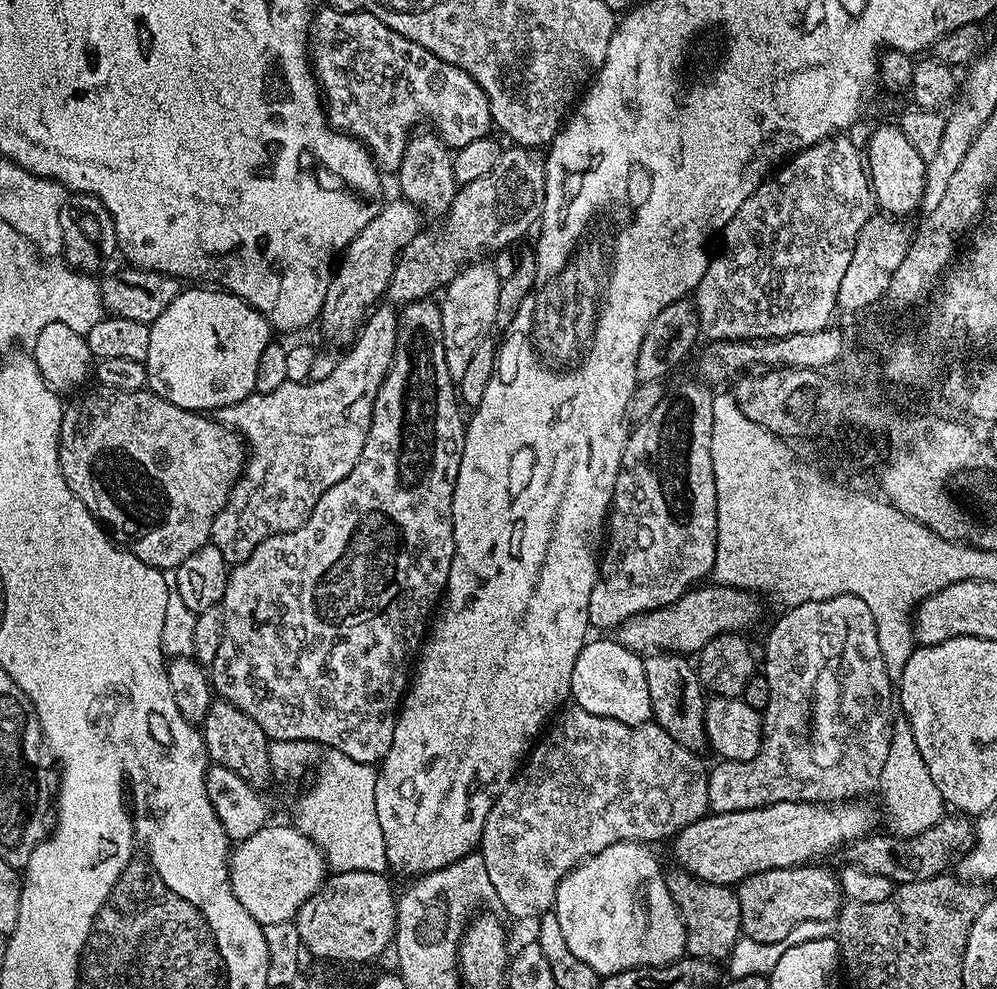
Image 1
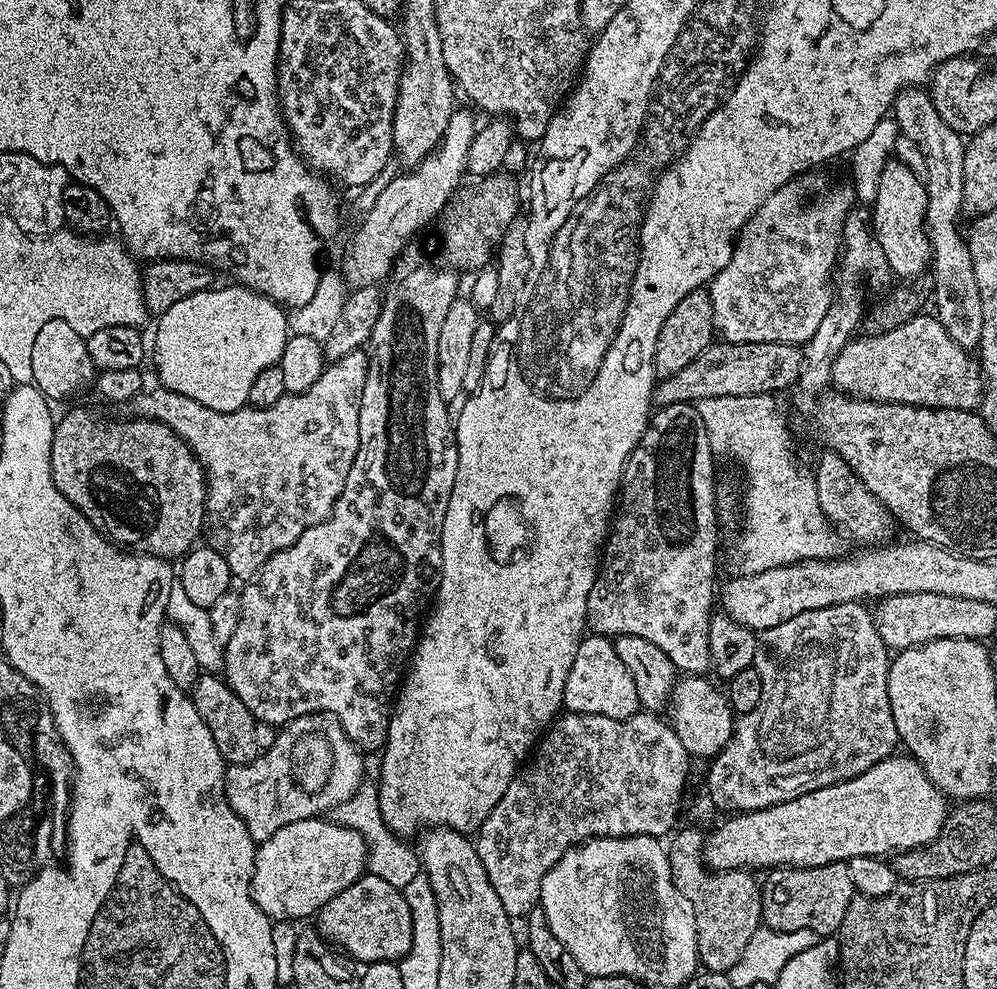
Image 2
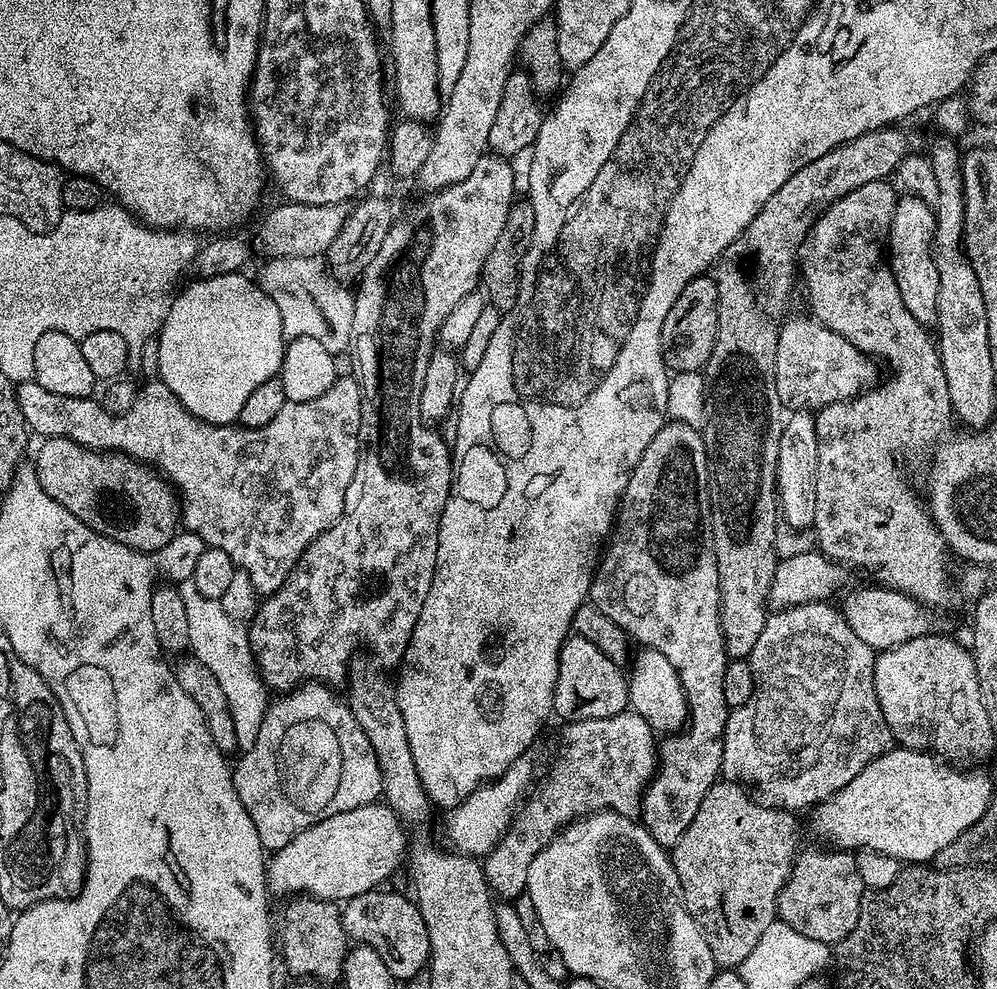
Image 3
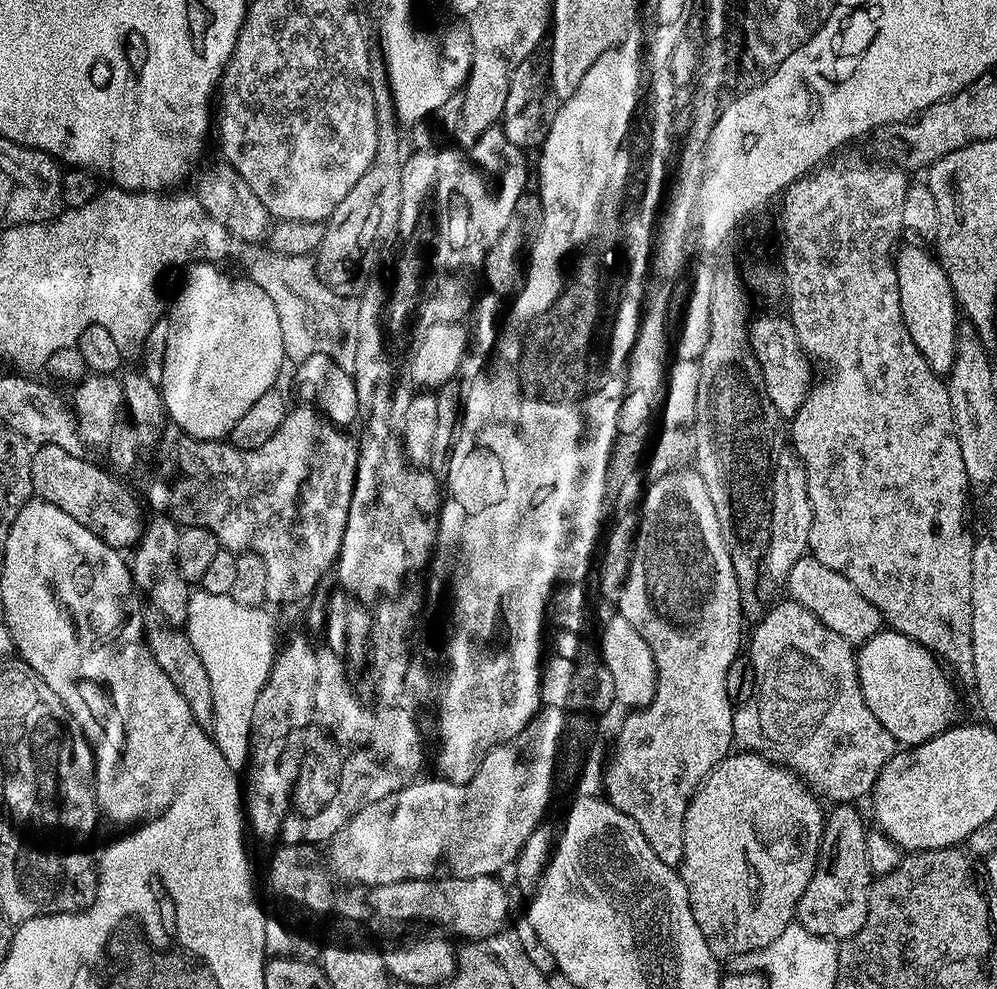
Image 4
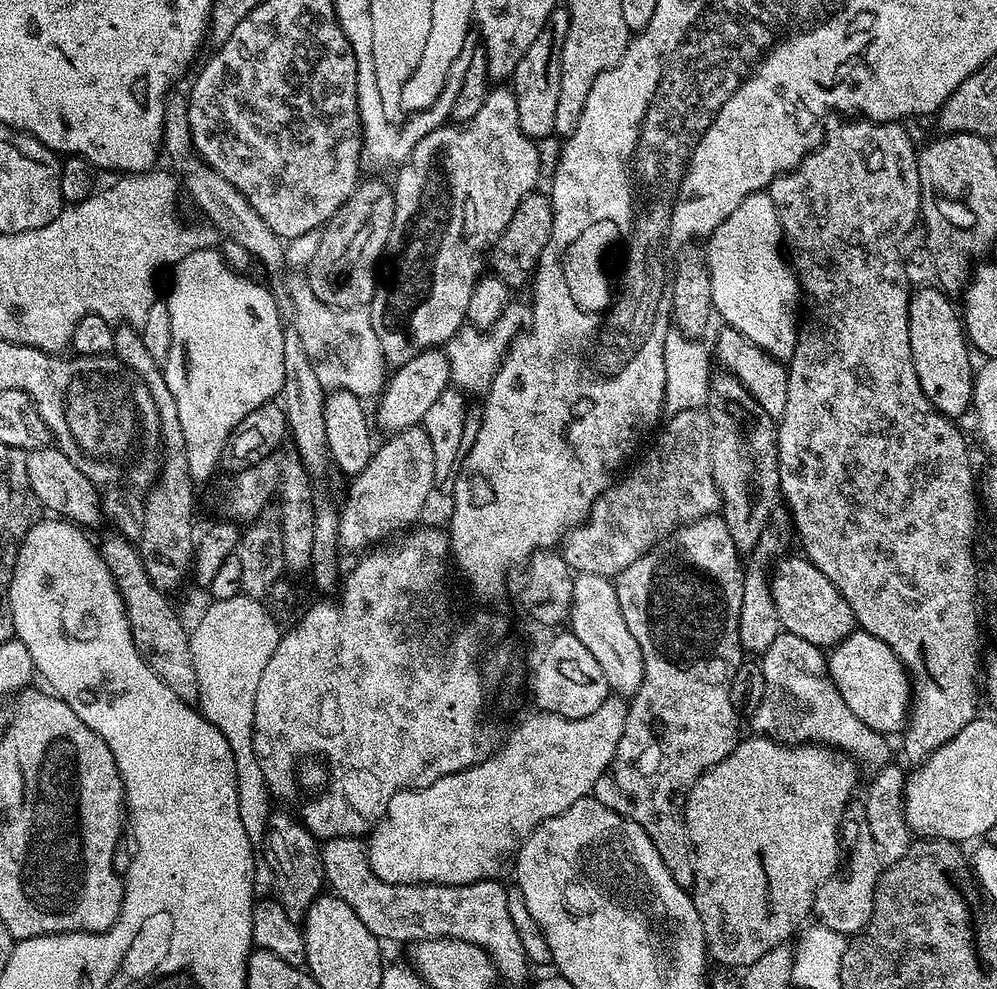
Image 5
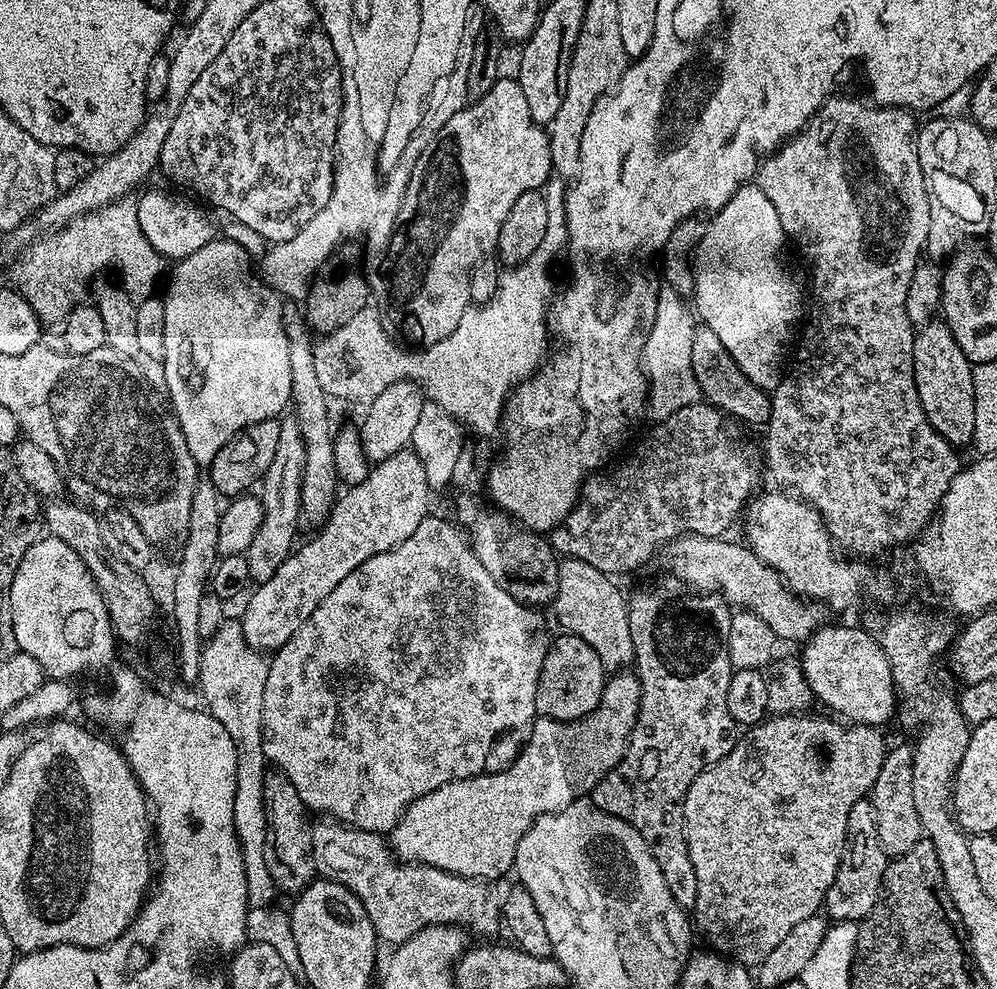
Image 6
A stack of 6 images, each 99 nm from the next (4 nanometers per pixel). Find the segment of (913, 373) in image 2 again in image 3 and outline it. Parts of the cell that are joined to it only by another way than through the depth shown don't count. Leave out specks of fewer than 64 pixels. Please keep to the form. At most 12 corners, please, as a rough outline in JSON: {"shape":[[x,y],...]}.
{"shape":[[811,318],[785,319],[774,378],[788,410],[853,400],[877,361]]}

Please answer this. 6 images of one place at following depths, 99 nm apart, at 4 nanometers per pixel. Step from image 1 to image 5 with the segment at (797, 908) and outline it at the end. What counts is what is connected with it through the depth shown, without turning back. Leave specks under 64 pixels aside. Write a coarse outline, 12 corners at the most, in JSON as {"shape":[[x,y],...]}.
{"shape":[[863,799],[842,810],[842,863],[812,911],[830,930],[870,922],[882,871]]}

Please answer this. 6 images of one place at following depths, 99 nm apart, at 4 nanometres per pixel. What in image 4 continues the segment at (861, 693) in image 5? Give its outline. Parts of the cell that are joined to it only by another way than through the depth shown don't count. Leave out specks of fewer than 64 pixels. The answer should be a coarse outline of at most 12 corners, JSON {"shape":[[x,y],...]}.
{"shape":[[881,630],[859,645],[866,706],[901,745],[957,723],[941,661]]}

